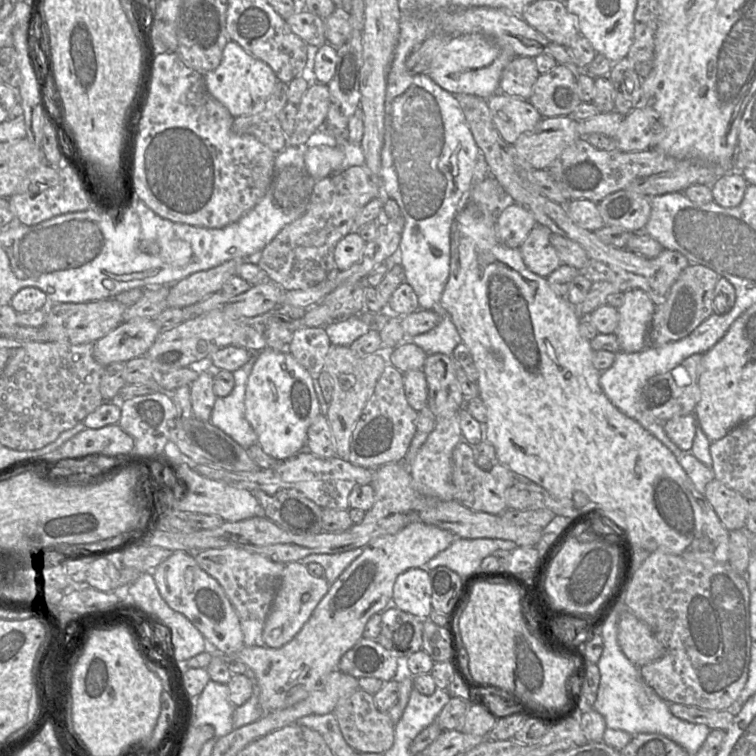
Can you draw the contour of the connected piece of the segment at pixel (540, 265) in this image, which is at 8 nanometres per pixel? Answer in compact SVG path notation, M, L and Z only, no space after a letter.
M537 224L520 246L527 268L544 278L561 265L557 251L550 242L551 234L548 227Z

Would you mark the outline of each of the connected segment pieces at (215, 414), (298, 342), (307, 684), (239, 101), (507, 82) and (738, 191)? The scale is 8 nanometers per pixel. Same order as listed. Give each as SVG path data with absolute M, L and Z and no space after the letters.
M250 351L249 361L232 372L233 390L225 397L216 397L210 415L210 422L244 449L258 443L256 433L244 416L244 402L248 377L260 352Z
M325 327L300 328L293 332L290 354L311 375L318 379L331 347Z
M421 522L374 539L330 585L308 621L290 642L277 649L243 646L234 654L220 653L221 660L228 666L229 661L237 657L253 671L264 713L285 709L304 700L329 673L337 669L342 655L363 637L369 618L392 606L396 578L410 568L422 567L455 539L452 532Z
M232 40L225 45L219 66L205 73L204 79L210 94L224 105L234 118L257 112L270 97L278 81L266 63L247 53Z
M514 57L502 72L499 91L529 100L539 75L533 58Z
M729 172L711 185L713 201L724 208L736 207L742 202L747 186L741 173Z

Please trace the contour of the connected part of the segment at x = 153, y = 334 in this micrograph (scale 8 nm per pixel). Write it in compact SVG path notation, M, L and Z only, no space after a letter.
M154 318L122 322L94 343L93 356L103 366L114 362L126 363L145 355L161 331Z

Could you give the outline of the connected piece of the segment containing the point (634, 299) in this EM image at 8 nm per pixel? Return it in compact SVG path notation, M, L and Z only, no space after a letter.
M641 289L624 293L624 303L618 308L619 323L615 331L621 352L640 352L648 347L648 332L656 305Z

